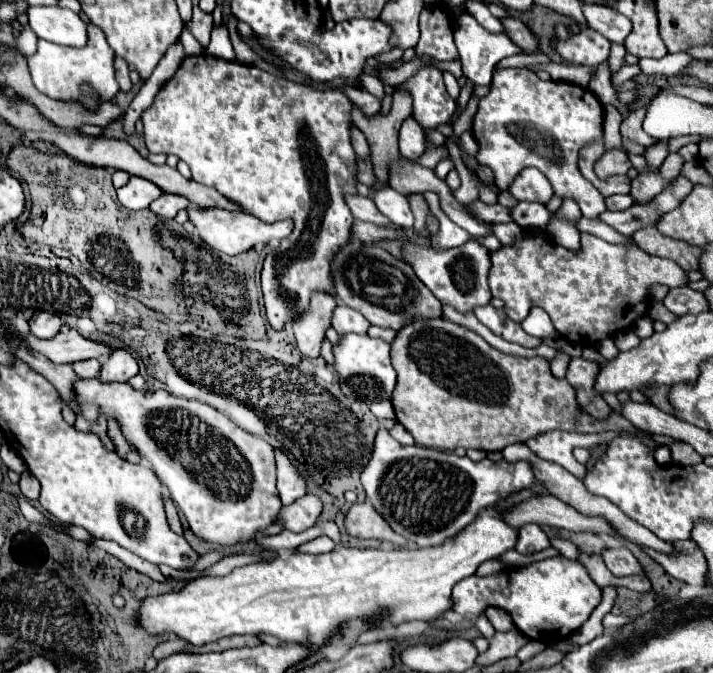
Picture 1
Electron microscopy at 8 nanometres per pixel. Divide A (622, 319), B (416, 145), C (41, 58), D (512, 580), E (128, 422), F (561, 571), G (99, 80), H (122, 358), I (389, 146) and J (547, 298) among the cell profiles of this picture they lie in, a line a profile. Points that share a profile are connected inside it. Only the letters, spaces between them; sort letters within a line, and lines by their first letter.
A J
B
C G
D F
E
H
I

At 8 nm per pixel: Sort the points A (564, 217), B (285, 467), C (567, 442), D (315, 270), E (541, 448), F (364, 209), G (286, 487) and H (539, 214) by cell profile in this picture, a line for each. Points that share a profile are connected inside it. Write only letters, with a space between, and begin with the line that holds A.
A
B G
C E
D
F
H

